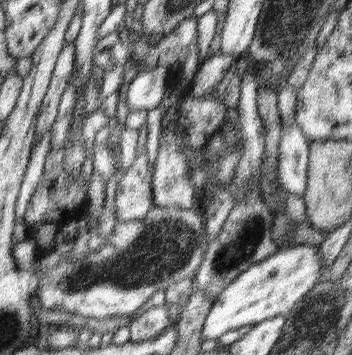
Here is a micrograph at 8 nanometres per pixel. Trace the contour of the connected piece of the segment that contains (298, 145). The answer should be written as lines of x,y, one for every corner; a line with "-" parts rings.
294,121
283,125
279,144
278,180
281,188
302,196
308,182
310,140

